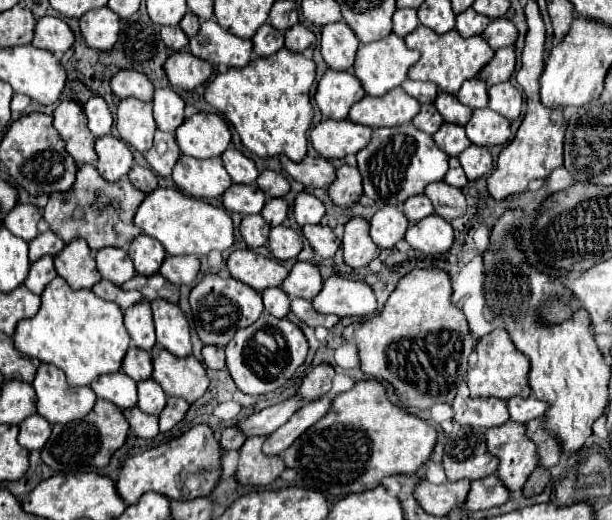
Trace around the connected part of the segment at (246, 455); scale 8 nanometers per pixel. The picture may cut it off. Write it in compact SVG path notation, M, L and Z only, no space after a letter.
M266 435L248 437L240 447L240 465L236 469L236 477L242 483L250 485L268 485L286 469L284 459L280 455L264 455L262 445Z

